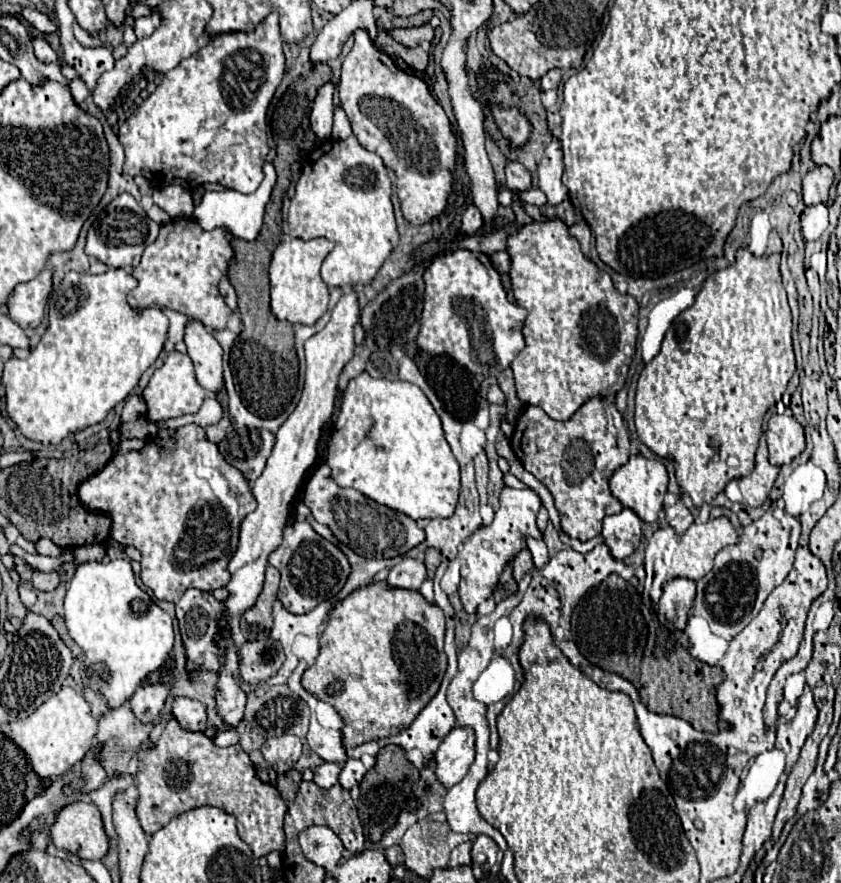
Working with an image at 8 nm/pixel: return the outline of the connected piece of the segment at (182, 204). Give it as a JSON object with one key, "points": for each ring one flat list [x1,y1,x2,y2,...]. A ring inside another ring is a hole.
{"points":[[165,186,153,190,153,200,159,208,163,208,173,218,183,216,189,218,193,214,193,200,191,192,183,186]]}

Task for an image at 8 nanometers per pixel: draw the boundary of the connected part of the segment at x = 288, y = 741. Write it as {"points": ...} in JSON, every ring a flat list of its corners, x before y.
{"points":[[283,734,283,736,267,738,261,746,261,752,263,752,263,758,269,764,269,768,273,768,275,772,287,772,299,760,301,748,303,748,303,744,297,736]]}

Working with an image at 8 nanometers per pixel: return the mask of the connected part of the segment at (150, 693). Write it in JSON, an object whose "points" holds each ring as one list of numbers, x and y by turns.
{"points":[[151,684,145,688,139,688,133,698,129,700,131,710,135,714,135,718,143,724,153,722,159,718,159,712,165,706,165,700,169,698,169,686,163,684]]}

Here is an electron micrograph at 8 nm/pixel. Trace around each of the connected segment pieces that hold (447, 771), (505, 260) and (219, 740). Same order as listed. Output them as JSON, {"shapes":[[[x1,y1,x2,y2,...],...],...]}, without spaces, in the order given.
{"shapes":[[[461,726,453,728,441,742,435,752,435,774,445,788,451,788,465,778,475,756,473,742,473,730]],[[493,252,491,254,491,262,493,262,493,268,501,274,509,272,509,266,511,266,511,258,507,252]],[[225,730,213,738,217,746,235,746,239,742,239,734,235,730]]]}

